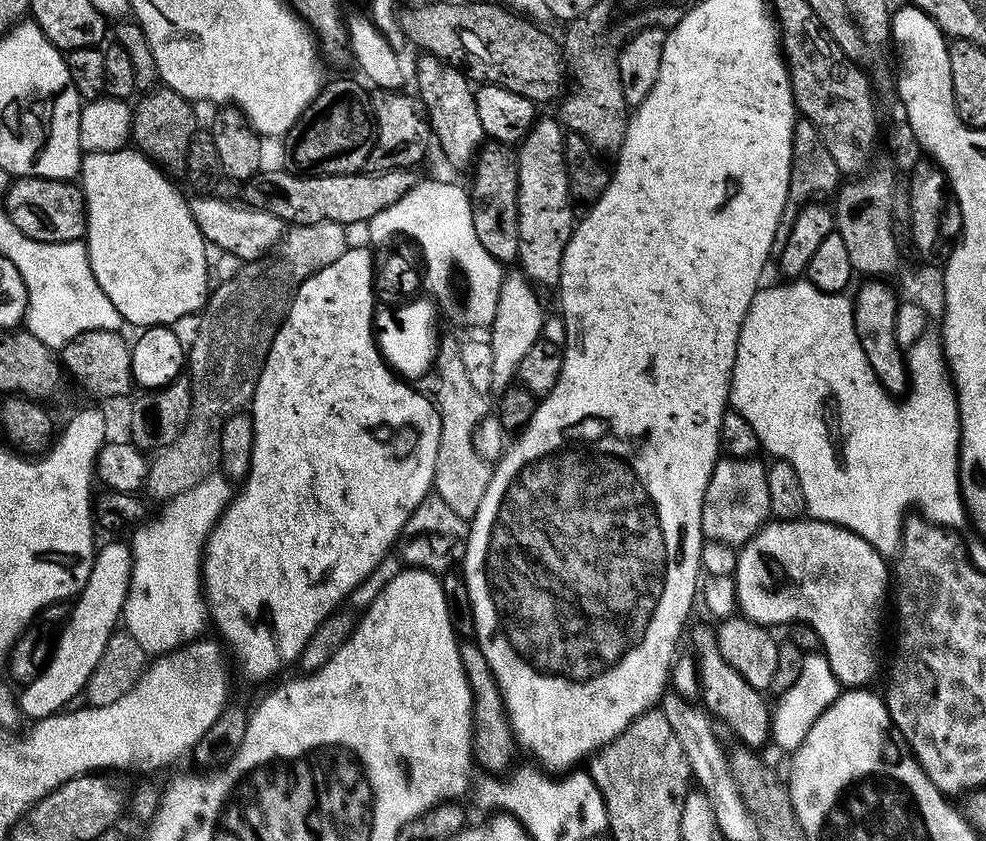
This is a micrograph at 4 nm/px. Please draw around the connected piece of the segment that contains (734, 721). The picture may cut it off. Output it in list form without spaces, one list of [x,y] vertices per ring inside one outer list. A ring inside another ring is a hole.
[[[711,623],[694,624],[691,625],[691,628],[693,627],[691,651],[694,653],[699,672],[698,696],[703,707],[719,723],[725,724],[734,736],[735,734],[740,736],[741,745],[760,750],[764,743],[769,743],[772,735],[772,713],[770,704],[764,701],[765,693],[759,688],[750,686],[750,682],[746,682],[742,674],[738,674],[738,670],[734,670],[734,666],[730,666],[730,662],[722,658],[722,654],[716,648],[718,646],[716,629]]]

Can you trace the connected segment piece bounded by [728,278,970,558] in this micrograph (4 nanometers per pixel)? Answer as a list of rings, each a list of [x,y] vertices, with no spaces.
[[[806,278],[780,283],[784,284],[776,284],[773,288],[761,287],[750,302],[750,310],[738,334],[732,388],[728,391],[728,398],[731,411],[742,414],[742,418],[750,422],[754,434],[758,434],[761,449],[765,453],[768,451],[769,457],[788,460],[790,466],[794,466],[794,471],[798,474],[798,482],[802,484],[802,494],[805,495],[807,515],[813,520],[824,520],[827,524],[838,524],[841,528],[849,528],[854,534],[866,538],[866,542],[870,542],[870,546],[874,546],[874,550],[878,550],[885,558],[895,557],[899,552],[904,518],[912,509],[918,510],[919,515],[939,528],[963,529],[963,524],[967,525],[970,517],[967,508],[964,507],[964,493],[960,491],[960,411],[956,405],[956,389],[952,387],[952,378],[946,367],[944,346],[940,343],[939,331],[924,332],[922,338],[918,338],[918,342],[910,350],[908,360],[910,387],[903,399],[899,400],[893,398],[880,385],[874,370],[870,370],[870,362],[866,362],[866,354],[862,354],[862,342],[858,342],[858,334],[854,330],[852,300],[847,295],[818,290]]]

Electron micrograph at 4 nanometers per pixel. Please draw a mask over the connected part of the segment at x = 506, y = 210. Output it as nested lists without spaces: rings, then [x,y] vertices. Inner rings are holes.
[[[485,143],[476,156],[476,162],[470,175],[472,175],[470,196],[474,234],[478,234],[478,242],[482,242],[486,254],[499,260],[501,265],[508,266],[508,263],[511,260],[513,263],[520,254],[518,250],[518,166],[516,165],[516,152],[507,144]]]

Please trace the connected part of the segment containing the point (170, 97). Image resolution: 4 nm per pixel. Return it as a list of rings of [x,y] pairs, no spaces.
[[[163,86],[145,91],[140,98],[141,100],[132,108],[130,136],[135,147],[145,154],[150,154],[151,159],[165,169],[183,169],[184,159],[190,146],[190,138],[198,130],[196,112],[192,109],[195,108],[193,101],[186,99],[172,88]]]

